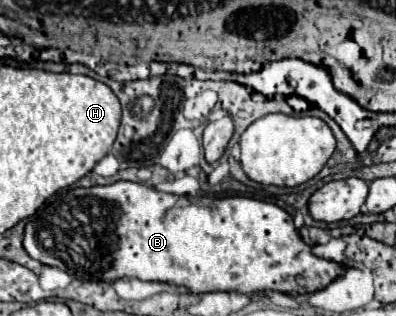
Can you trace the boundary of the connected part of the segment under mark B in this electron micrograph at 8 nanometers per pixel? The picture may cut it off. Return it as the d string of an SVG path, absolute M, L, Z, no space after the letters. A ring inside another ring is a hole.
M114 182L108 186L90 186L90 188L74 188L74 190L62 190L58 194L54 194L44 208L40 208L40 212L36 212L36 216L32 220L26 222L26 230L24 230L24 248L26 252L34 258L40 260L46 266L56 266L64 272L68 272L74 278L88 278L88 280L98 280L98 282L116 282L122 278L138 278L142 282L162 282L162 284L172 284L172 286L186 286L192 294L202 294L202 292L238 292L238 294L246 294L246 296L256 296L260 292L272 290L272 292L284 292L284 294L312 294L318 292L322 288L326 288L332 280L336 280L338 276L342 276L346 272L346 266L334 262L334 260L326 260L326 258L318 258L312 252L312 246L306 244L300 236L300 232L294 228L292 216L278 208L276 204L268 204L268 202L260 202L254 198L244 198L244 196L228 196L228 198L210 198L210 196L174 196L174 194L166 194L166 192L158 192L156 188L148 188L146 184L140 182Z

